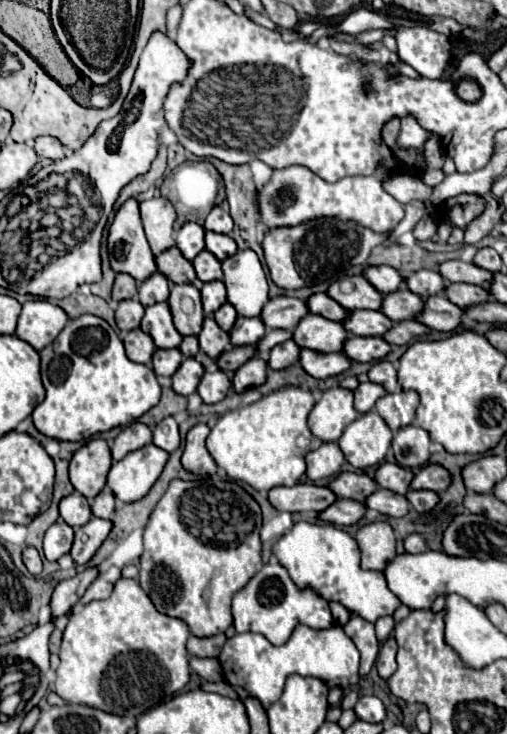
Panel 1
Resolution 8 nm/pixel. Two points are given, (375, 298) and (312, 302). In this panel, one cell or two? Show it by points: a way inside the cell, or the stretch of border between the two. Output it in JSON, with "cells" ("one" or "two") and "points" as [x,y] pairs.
{"cells":"two","points":[[327,293],[328,297],[334,298],[335,302],[338,302],[341,306],[343,306],[344,309],[350,311]]}

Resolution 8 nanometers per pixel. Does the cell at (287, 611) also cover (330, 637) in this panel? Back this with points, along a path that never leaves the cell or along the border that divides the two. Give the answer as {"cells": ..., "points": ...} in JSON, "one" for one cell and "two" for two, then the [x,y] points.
{"cells":"two","points":[[237,633],[252,632],[262,634],[271,644],[283,645],[289,640],[293,630],[299,624],[306,624],[314,629],[331,628],[335,624]]}

